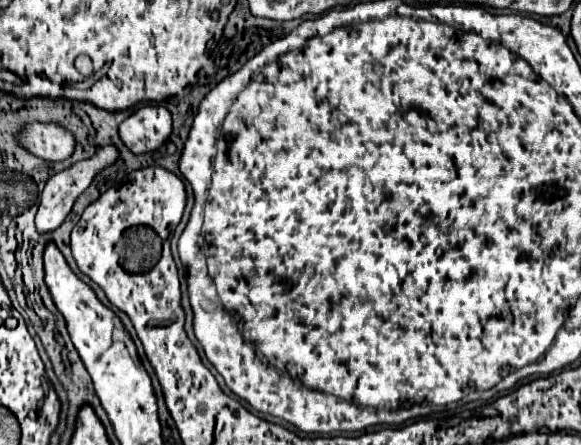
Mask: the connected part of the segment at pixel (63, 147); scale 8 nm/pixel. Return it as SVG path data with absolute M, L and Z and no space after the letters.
M28 124L16 134L18 144L46 162L62 162L76 150L76 138L58 124Z

